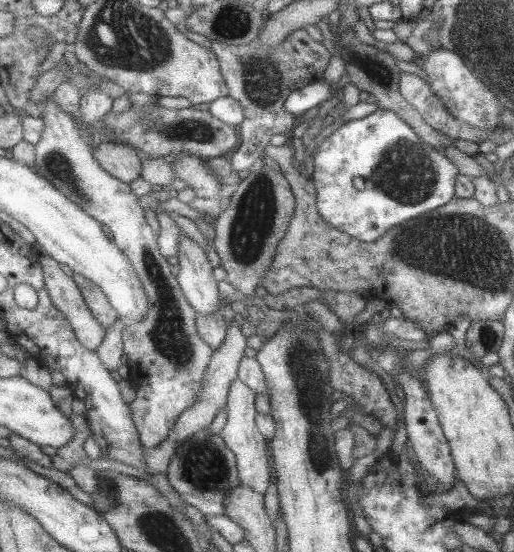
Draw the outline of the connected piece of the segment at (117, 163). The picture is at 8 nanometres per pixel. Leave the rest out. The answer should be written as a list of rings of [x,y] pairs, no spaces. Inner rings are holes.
[[[110,140],[102,142],[94,152],[104,170],[115,178],[130,183],[142,177],[144,160],[132,146]]]

